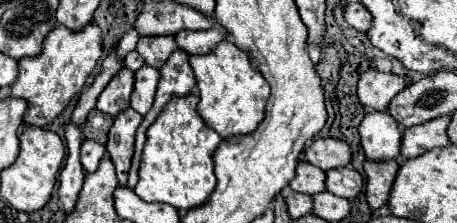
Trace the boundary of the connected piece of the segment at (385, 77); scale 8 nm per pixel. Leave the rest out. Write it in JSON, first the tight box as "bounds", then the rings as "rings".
{"bounds":[357,70,407,112],"rings":[[[367,70],[361,74],[357,84],[357,96],[365,110],[387,112],[387,104],[407,86],[401,76],[385,74],[379,70]]]}

